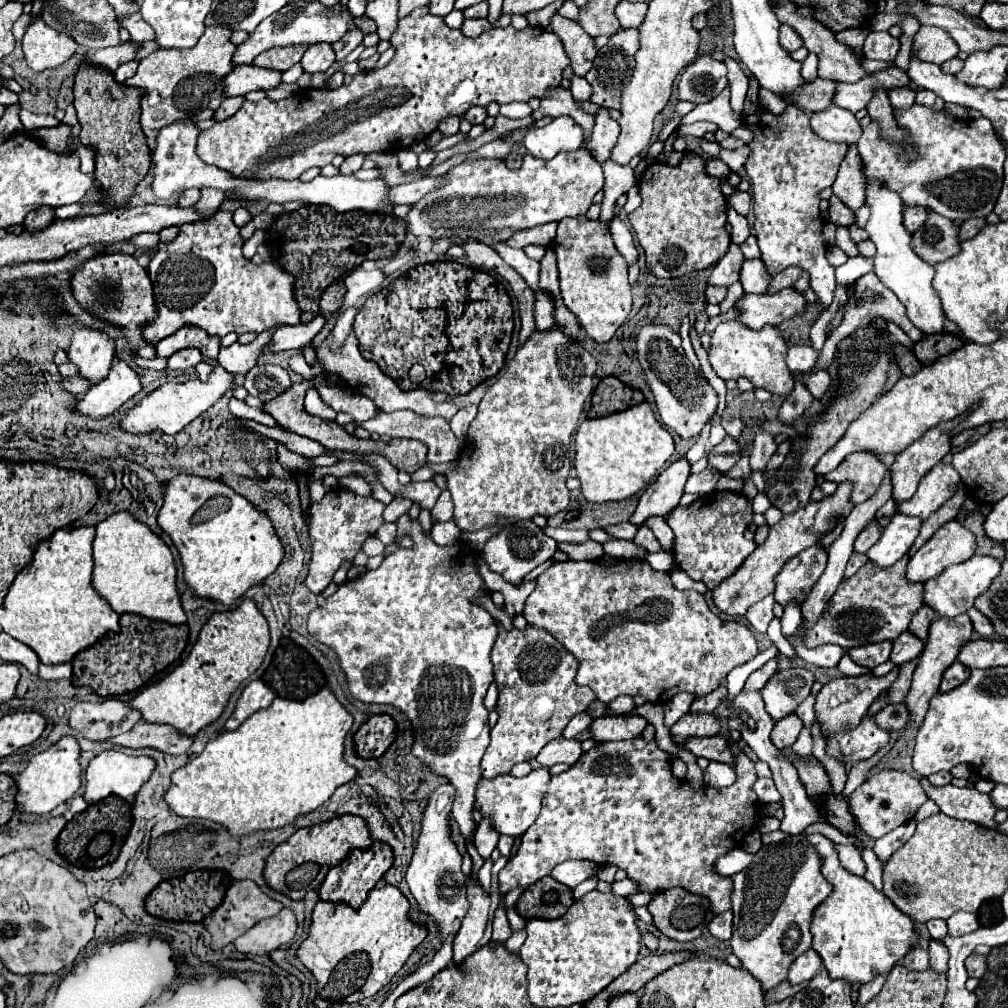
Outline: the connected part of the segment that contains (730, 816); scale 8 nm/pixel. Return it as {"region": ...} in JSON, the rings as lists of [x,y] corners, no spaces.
{"region":[[[638,735],[624,741],[594,745],[590,751],[582,753],[578,763],[574,763],[568,771],[550,779],[538,819],[522,835],[516,855],[508,859],[506,867],[498,873],[500,893],[506,895],[516,887],[530,887],[538,879],[550,875],[558,863],[568,859],[586,859],[594,861],[596,865],[616,865],[618,869],[626,871],[628,879],[638,885],[638,891],[658,893],[672,887],[682,887],[694,895],[706,897],[714,915],[730,911],[732,879],[718,875],[714,871],[714,863],[718,857],[740,847],[744,837],[758,827],[760,809],[760,803],[756,807],[756,795],[750,791],[756,779],[754,763],[736,745],[730,745],[730,749],[734,755],[738,755],[738,781],[722,789],[704,785],[696,791],[684,779],[674,777],[672,759],[658,747],[656,741],[644,741],[642,735]]]}

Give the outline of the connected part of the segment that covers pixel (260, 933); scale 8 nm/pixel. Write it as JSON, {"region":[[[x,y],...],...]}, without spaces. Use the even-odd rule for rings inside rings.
{"region":[[[282,909],[278,915],[256,923],[250,931],[234,941],[236,951],[246,955],[268,955],[270,951],[294,939],[296,917],[292,909]]]}

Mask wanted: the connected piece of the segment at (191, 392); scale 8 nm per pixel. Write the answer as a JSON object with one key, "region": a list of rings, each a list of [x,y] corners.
{"region":[[[214,367],[210,379],[202,383],[200,379],[190,379],[186,383],[164,383],[156,391],[148,393],[144,399],[140,399],[122,419],[120,429],[132,435],[148,435],[152,431],[162,431],[166,435],[176,435],[180,429],[184,429],[192,419],[196,419],[200,413],[204,413],[210,405],[214,405],[228,389],[232,389],[234,379],[222,371],[222,367]]]}

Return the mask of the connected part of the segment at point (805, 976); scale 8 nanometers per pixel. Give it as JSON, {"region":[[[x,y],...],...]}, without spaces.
{"region":[[[808,949],[806,953],[802,953],[794,965],[790,967],[790,973],[788,973],[788,981],[790,985],[800,985],[804,981],[810,981],[814,975],[818,975],[822,969],[822,959],[816,951]]]}

